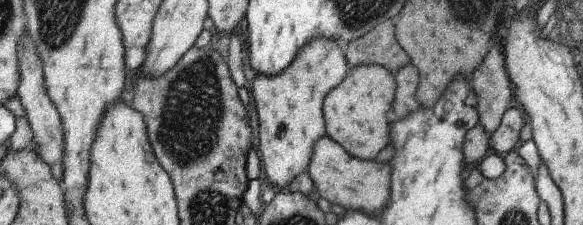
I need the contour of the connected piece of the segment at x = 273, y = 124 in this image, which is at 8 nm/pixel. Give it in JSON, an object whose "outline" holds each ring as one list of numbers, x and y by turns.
{"outline":[[315,36,299,47,282,72,272,76,253,76,250,92,258,117,258,153,267,184,279,190,288,187,288,181,298,173,306,172,312,145,325,134,322,116,324,95,343,79,348,70,343,48,333,38]]}

